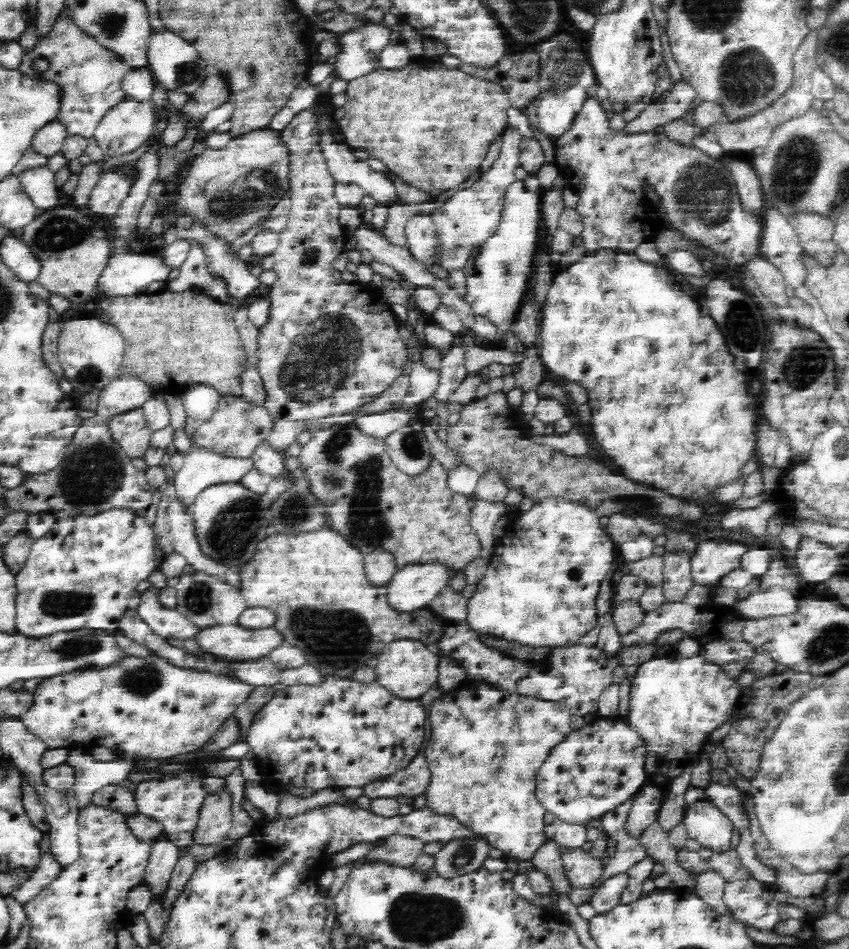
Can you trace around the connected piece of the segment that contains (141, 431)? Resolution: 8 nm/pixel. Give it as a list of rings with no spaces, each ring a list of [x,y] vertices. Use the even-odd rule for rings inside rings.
[[[142,408],[121,413],[108,420],[109,431],[114,442],[132,459],[142,457],[147,448],[153,430],[146,423]]]

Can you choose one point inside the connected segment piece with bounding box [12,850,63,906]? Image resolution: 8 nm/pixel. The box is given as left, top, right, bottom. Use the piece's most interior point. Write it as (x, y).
(47, 870)

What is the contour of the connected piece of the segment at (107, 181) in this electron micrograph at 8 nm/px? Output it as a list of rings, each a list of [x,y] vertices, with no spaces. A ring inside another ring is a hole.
[[[104,172],[92,189],[87,202],[87,214],[91,216],[114,216],[122,201],[128,196],[132,184],[128,178],[114,172]]]

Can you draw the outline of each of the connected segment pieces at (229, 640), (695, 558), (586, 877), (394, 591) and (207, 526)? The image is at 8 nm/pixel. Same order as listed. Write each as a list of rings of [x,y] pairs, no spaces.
[[[238,623],[200,629],[194,640],[202,652],[232,662],[266,657],[276,645],[284,643],[273,627],[249,631]]]
[[[711,539],[699,542],[691,558],[693,581],[702,586],[718,585],[726,574],[730,574],[734,568],[741,567],[741,556],[747,550],[748,548],[742,544],[714,542]]]
[[[582,848],[562,851],[562,862],[565,875],[572,890],[591,888],[594,882],[603,874],[600,861],[586,853]]]
[[[432,562],[398,569],[386,585],[388,603],[398,612],[428,608],[444,586],[449,586],[450,569]]]
[[[240,481],[236,484],[212,484],[210,488],[205,488],[195,498],[190,513],[193,516],[195,541],[199,544],[202,555],[212,563],[237,570],[254,559],[258,544],[268,538],[266,500],[244,488]]]

